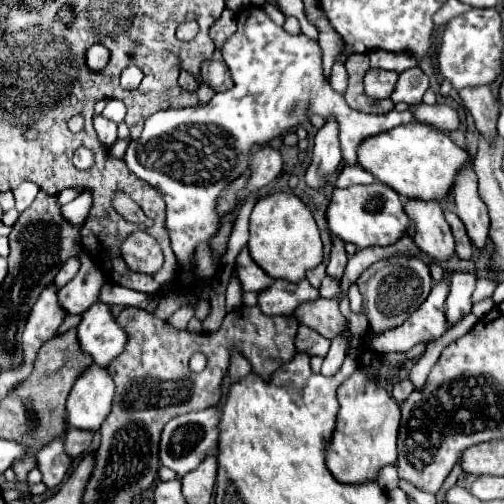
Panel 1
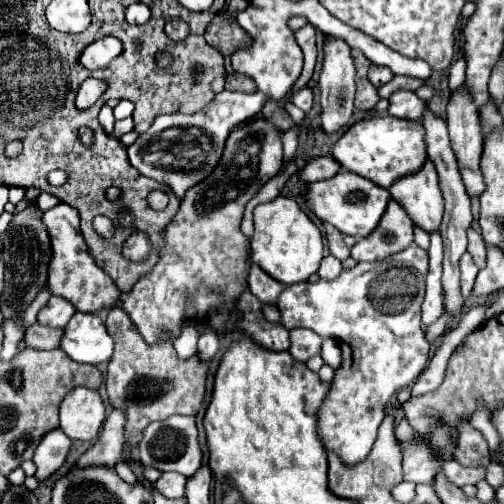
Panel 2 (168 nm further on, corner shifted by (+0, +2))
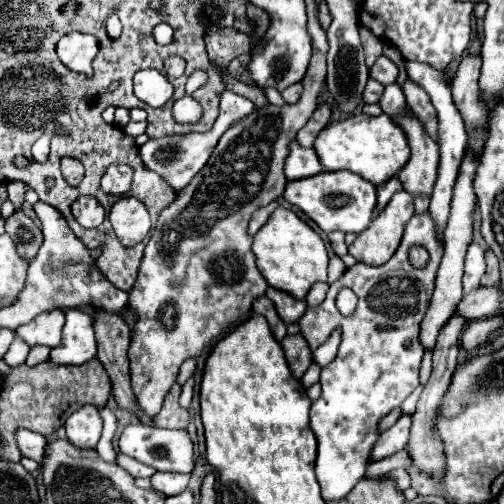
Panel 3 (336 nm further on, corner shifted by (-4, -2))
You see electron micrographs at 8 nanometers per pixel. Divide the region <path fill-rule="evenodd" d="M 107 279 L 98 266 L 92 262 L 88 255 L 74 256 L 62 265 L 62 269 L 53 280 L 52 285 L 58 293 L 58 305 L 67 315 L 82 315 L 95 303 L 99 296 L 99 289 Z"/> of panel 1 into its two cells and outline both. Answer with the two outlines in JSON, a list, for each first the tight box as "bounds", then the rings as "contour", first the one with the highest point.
[{"bounds":[58,253,107,315],"contour":[[[79,253],[79,271],[76,276],[61,288],[58,293],[58,305],[67,315],[82,315],[95,303],[99,289],[107,281],[105,274],[92,262],[88,255]]]},{"bounds":[52,256,80,291],"contour":[[[76,256],[68,259],[68,261],[62,265],[62,269],[58,271],[58,274],[53,280],[52,285],[55,286],[55,290],[59,291],[61,288],[64,288],[64,286],[76,276],[79,268],[80,261]]]}]

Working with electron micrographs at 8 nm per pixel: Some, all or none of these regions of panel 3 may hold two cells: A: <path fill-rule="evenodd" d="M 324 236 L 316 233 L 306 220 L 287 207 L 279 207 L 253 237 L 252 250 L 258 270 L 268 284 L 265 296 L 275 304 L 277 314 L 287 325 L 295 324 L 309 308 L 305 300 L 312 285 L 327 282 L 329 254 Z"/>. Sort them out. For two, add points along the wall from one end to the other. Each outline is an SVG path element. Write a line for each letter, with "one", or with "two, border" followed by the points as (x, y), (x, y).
A: two, border (269, 287), (285, 291), (297, 299), (304, 299)

